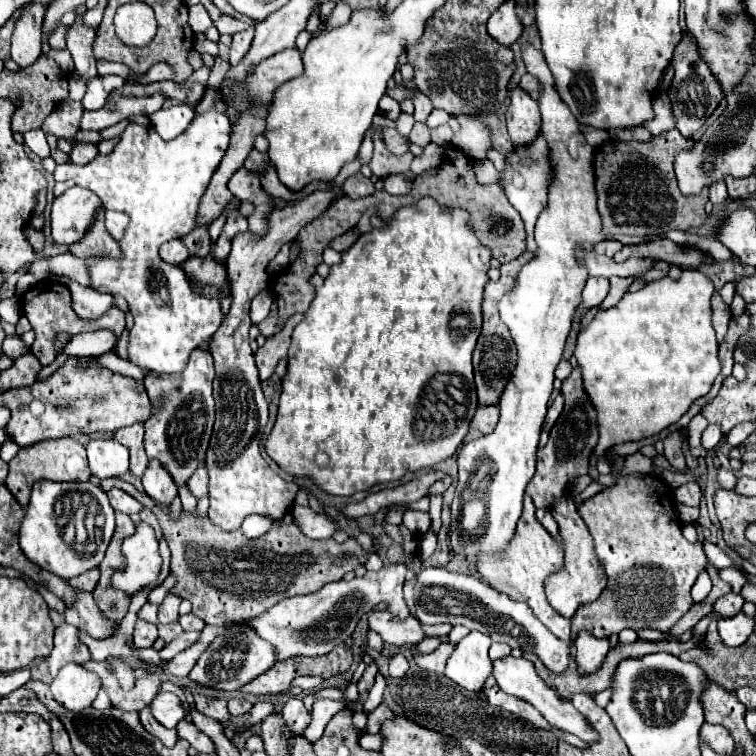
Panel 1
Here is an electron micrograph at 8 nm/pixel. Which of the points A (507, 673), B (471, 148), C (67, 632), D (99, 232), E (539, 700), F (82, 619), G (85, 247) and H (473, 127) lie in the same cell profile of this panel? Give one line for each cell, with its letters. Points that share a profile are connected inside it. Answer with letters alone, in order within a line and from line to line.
A E
B H
C
D G
F

